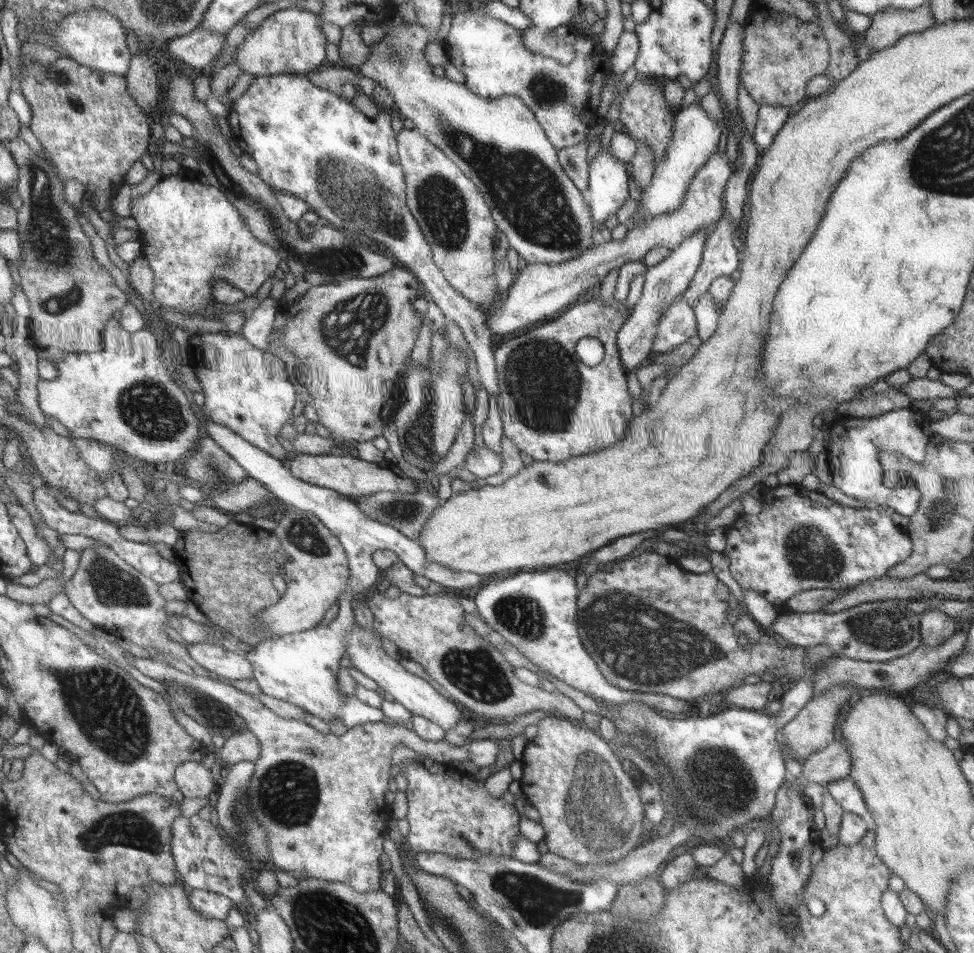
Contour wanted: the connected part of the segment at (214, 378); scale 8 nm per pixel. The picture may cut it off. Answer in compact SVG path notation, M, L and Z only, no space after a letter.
M222 331L220 333L194 334L185 343L185 347L188 351L184 355L184 360L192 367L202 386L205 402L201 408L204 415L214 423L228 428L238 437L248 440L250 444L262 448L274 458L284 461L286 456L282 454L284 448L280 444L278 430L292 416L292 408L296 404L296 392L294 392L294 384L288 382L287 367L281 358L273 353L255 348L241 334L228 334Z

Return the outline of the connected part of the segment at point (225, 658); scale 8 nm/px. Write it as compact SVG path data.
M214 643L188 644L186 649L196 663L223 680L252 679L252 663L237 649Z

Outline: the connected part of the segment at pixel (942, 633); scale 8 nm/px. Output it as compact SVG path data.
M928 607L917 618L922 646L935 646L947 640L956 630L956 621L938 607Z

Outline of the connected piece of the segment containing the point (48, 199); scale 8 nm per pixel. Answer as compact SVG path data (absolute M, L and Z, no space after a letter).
M18 137L17 139L11 140L7 142L7 147L13 153L16 162L18 162L20 168L20 188L19 194L22 198L22 208L20 209L20 228L19 232L22 234L22 259L20 259L20 263L15 267L15 271L18 277L18 284L20 285L20 289L26 294L29 305L30 305L30 335L36 344L36 348L40 349L58 349L62 353L100 353L105 350L104 346L104 336L102 336L102 331L105 330L106 324L109 322L110 318L114 316L114 312L116 310L120 310L120 308L124 307L124 302L126 302L126 294L114 284L114 278L108 274L108 270L102 266L102 264L98 264L96 260L94 260L94 256L90 256L92 254L92 244L90 244L90 240L88 240L88 236L84 234L84 230L82 230L82 224L76 220L78 218L78 212L70 206L70 204L66 204L64 202L64 184L62 184L62 178L58 176L58 169L48 160L39 158L33 150L28 146L28 144L22 139L22 137Z

